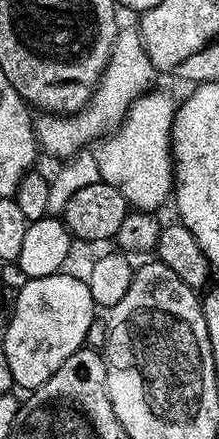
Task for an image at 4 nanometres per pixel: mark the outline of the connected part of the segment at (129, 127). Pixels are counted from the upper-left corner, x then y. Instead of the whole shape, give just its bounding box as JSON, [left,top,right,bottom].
[93,90,177,212]

